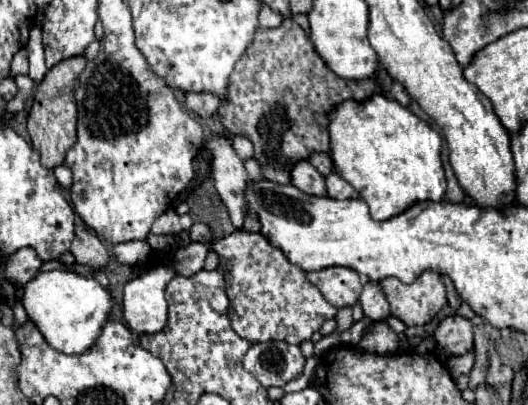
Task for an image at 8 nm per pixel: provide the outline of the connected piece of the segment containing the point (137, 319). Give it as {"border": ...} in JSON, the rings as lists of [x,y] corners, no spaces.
{"border":[[[155,263],[139,277],[131,279],[123,289],[123,317],[131,331],[145,335],[157,333],[167,323],[167,301],[165,301],[165,287],[175,277],[175,269],[171,263]]]}

